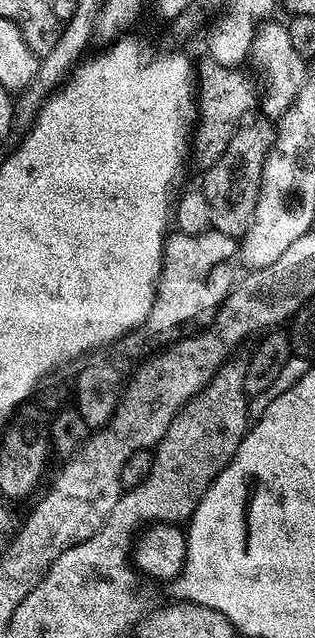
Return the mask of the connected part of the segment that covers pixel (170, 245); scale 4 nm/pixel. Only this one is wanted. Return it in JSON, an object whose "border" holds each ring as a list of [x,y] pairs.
{"border":[[[214,230],[195,234],[172,231],[170,239],[165,242],[163,253],[162,278],[155,285],[156,300],[151,310],[150,319],[164,322],[184,316],[191,316],[198,309],[204,307],[206,293],[204,291],[204,273],[211,265],[218,261],[226,265],[231,255],[237,252],[237,240],[231,236]]]}

